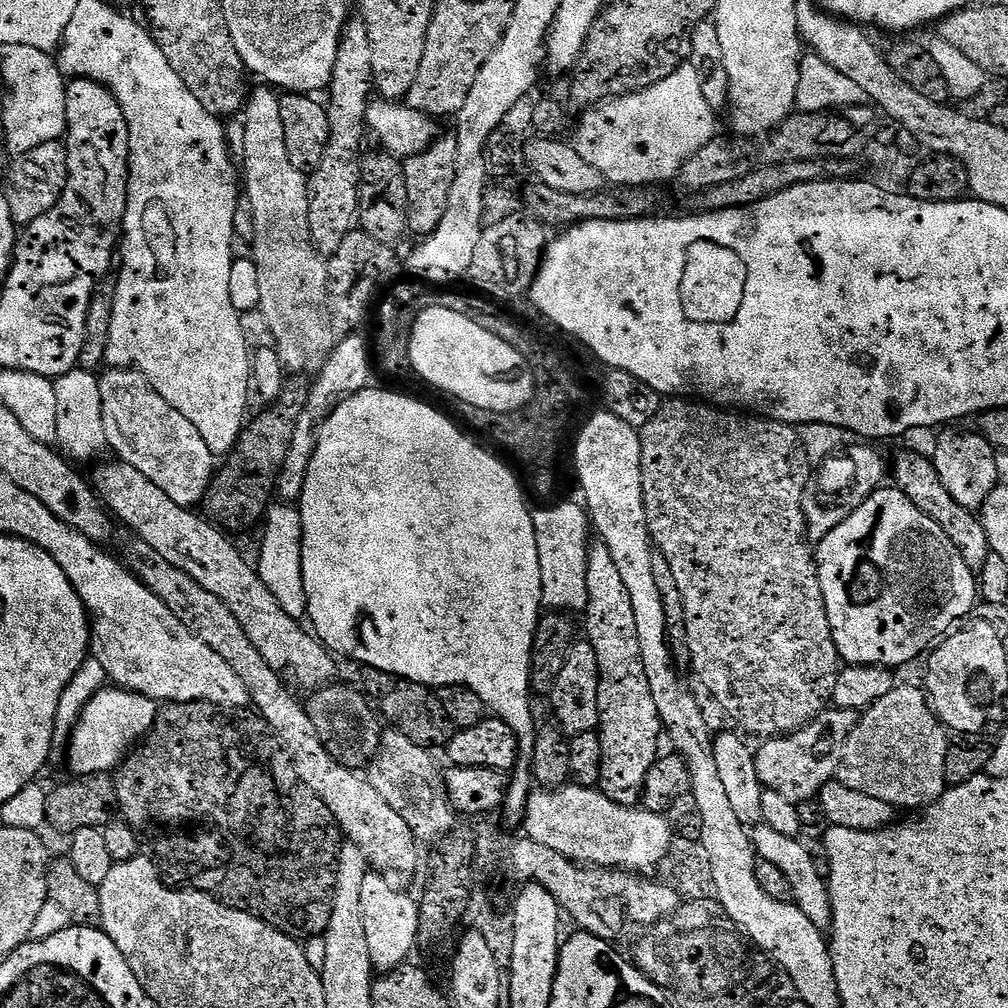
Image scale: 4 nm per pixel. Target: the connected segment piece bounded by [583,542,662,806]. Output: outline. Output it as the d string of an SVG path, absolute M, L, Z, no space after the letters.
M603 542L593 543L588 549L586 590L588 606L583 617L588 627L586 642L594 646L594 658L598 658L598 731L602 742L602 774L598 788L606 798L618 804L636 806L642 800L646 774L650 774L650 766L654 766L662 752L662 725L658 706L654 706L654 694L650 694L646 666L642 666L634 606L618 565Z

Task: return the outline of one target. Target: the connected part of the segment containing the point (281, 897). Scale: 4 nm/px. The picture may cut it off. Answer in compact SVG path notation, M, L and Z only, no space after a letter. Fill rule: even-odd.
M205 700L181 704L165 703L157 711L156 721L152 723L147 736L129 751L124 763L115 769L114 779L119 815L135 830L141 845L147 849L151 859L158 865L159 871L173 885L187 886L197 892L205 892L207 896L213 896L226 907L239 912L249 912L251 916L266 921L282 934L292 936L301 942L309 940L312 936L324 935L326 926L330 926L330 910L336 881L336 859L340 853L342 833L331 819L324 818L321 824L316 824L316 812L311 808L311 804L317 803L316 795L300 782L288 757L288 751L278 742L278 738L272 733L272 727L255 711L227 708Z

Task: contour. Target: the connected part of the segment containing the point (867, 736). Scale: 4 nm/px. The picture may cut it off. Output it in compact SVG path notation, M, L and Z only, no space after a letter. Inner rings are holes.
M901 683L894 690L890 690L886 698L878 698L878 702L864 709L844 747L838 778L843 784L850 786L850 790L862 790L862 794L870 794L870 798L878 798L897 810L923 810L946 791L946 750L949 743L949 729L941 724L936 713L932 711L925 689Z

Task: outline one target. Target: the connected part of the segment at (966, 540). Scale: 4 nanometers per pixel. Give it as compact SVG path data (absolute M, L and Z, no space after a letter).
M900 452L893 464L891 461L890 476L891 479L892 476L896 479L893 480L895 487L904 492L906 498L910 498L910 502L914 502L918 510L922 510L922 514L934 518L934 522L938 522L938 526L946 530L950 542L954 542L962 558L966 558L966 566L970 566L972 572L980 573L992 553L992 547L986 538L986 530L982 526L979 515L973 509L960 506L950 496L950 490L946 490L942 478L938 478L938 470L932 465L931 459L925 453L923 456L920 452Z

